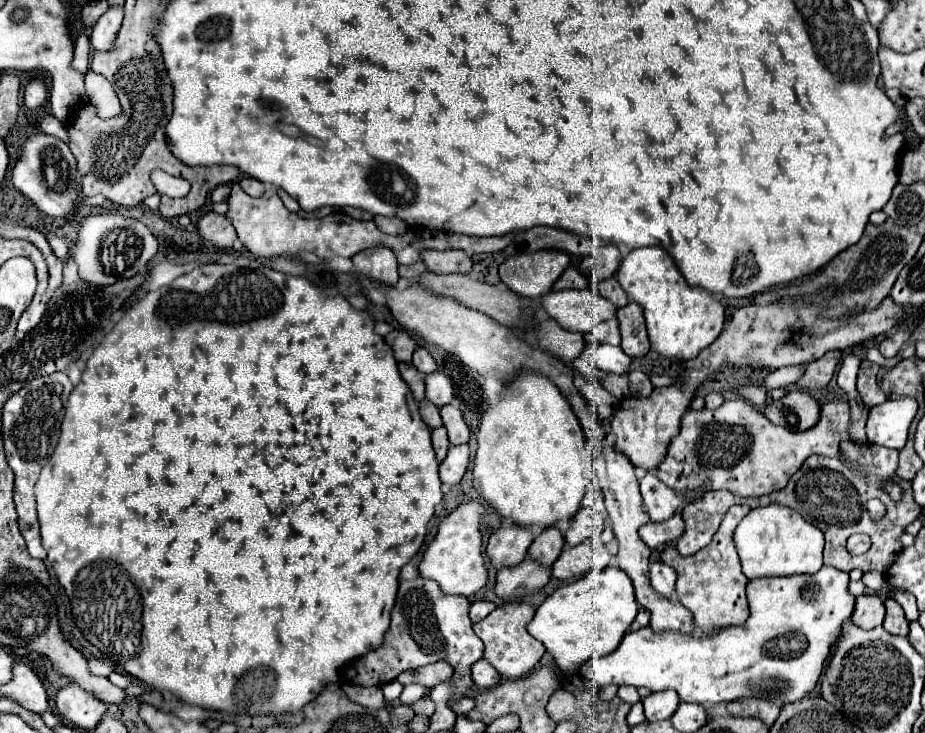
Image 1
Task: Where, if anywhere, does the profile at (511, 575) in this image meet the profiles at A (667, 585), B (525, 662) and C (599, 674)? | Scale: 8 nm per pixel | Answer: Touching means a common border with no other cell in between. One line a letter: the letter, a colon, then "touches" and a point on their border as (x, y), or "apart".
A: apart
B: touches (513, 599)
C: apart

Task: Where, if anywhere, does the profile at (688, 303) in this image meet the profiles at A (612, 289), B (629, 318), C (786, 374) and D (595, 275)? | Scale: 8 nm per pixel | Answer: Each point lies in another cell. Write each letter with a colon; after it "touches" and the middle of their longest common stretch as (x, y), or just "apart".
A: touches (622, 288)
B: touches (643, 320)
C: apart
D: touches (618, 266)

